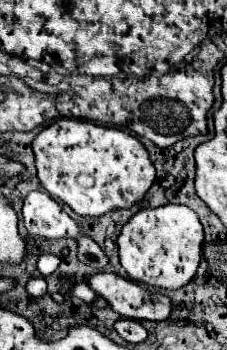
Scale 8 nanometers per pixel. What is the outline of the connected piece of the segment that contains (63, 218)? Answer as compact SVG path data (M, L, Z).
M31 191L23 201L23 223L29 235L45 239L89 239L81 227L45 191Z

